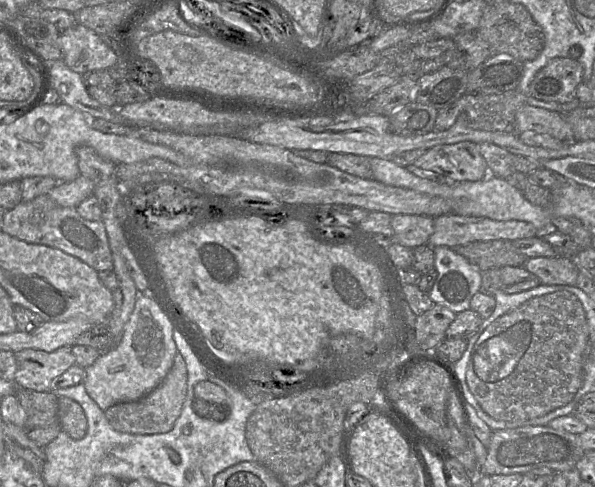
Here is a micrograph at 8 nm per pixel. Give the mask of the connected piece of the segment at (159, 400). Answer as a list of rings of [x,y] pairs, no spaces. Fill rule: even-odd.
[[[177,351],[173,365],[161,384],[145,397],[118,403],[104,411],[110,425],[121,433],[153,435],[167,433],[180,416],[187,395],[188,371],[185,360]]]

